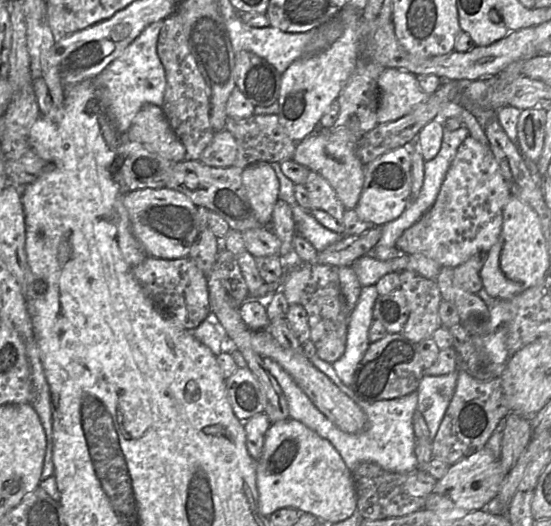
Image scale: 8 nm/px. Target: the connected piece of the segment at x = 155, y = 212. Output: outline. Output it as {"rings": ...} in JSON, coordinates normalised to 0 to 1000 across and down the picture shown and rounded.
{"rings":[[[296,356],[232,365],[223,375],[238,437],[269,487],[289,492],[339,489],[359,449],[358,392],[332,367]]]}

